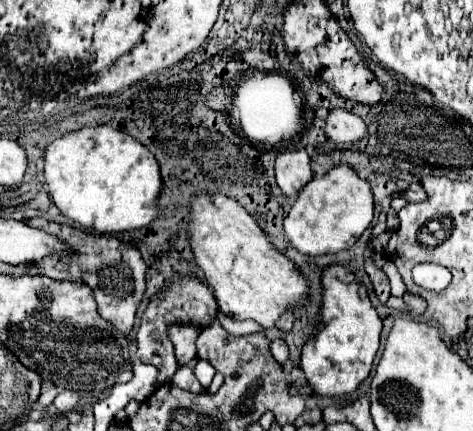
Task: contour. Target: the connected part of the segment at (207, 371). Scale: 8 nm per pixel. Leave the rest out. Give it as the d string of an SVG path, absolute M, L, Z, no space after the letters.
M199 360L197 366L195 366L195 374L197 374L199 382L201 382L205 388L209 388L209 384L211 384L211 380L213 380L213 376L215 376L215 368L213 368L207 360Z

